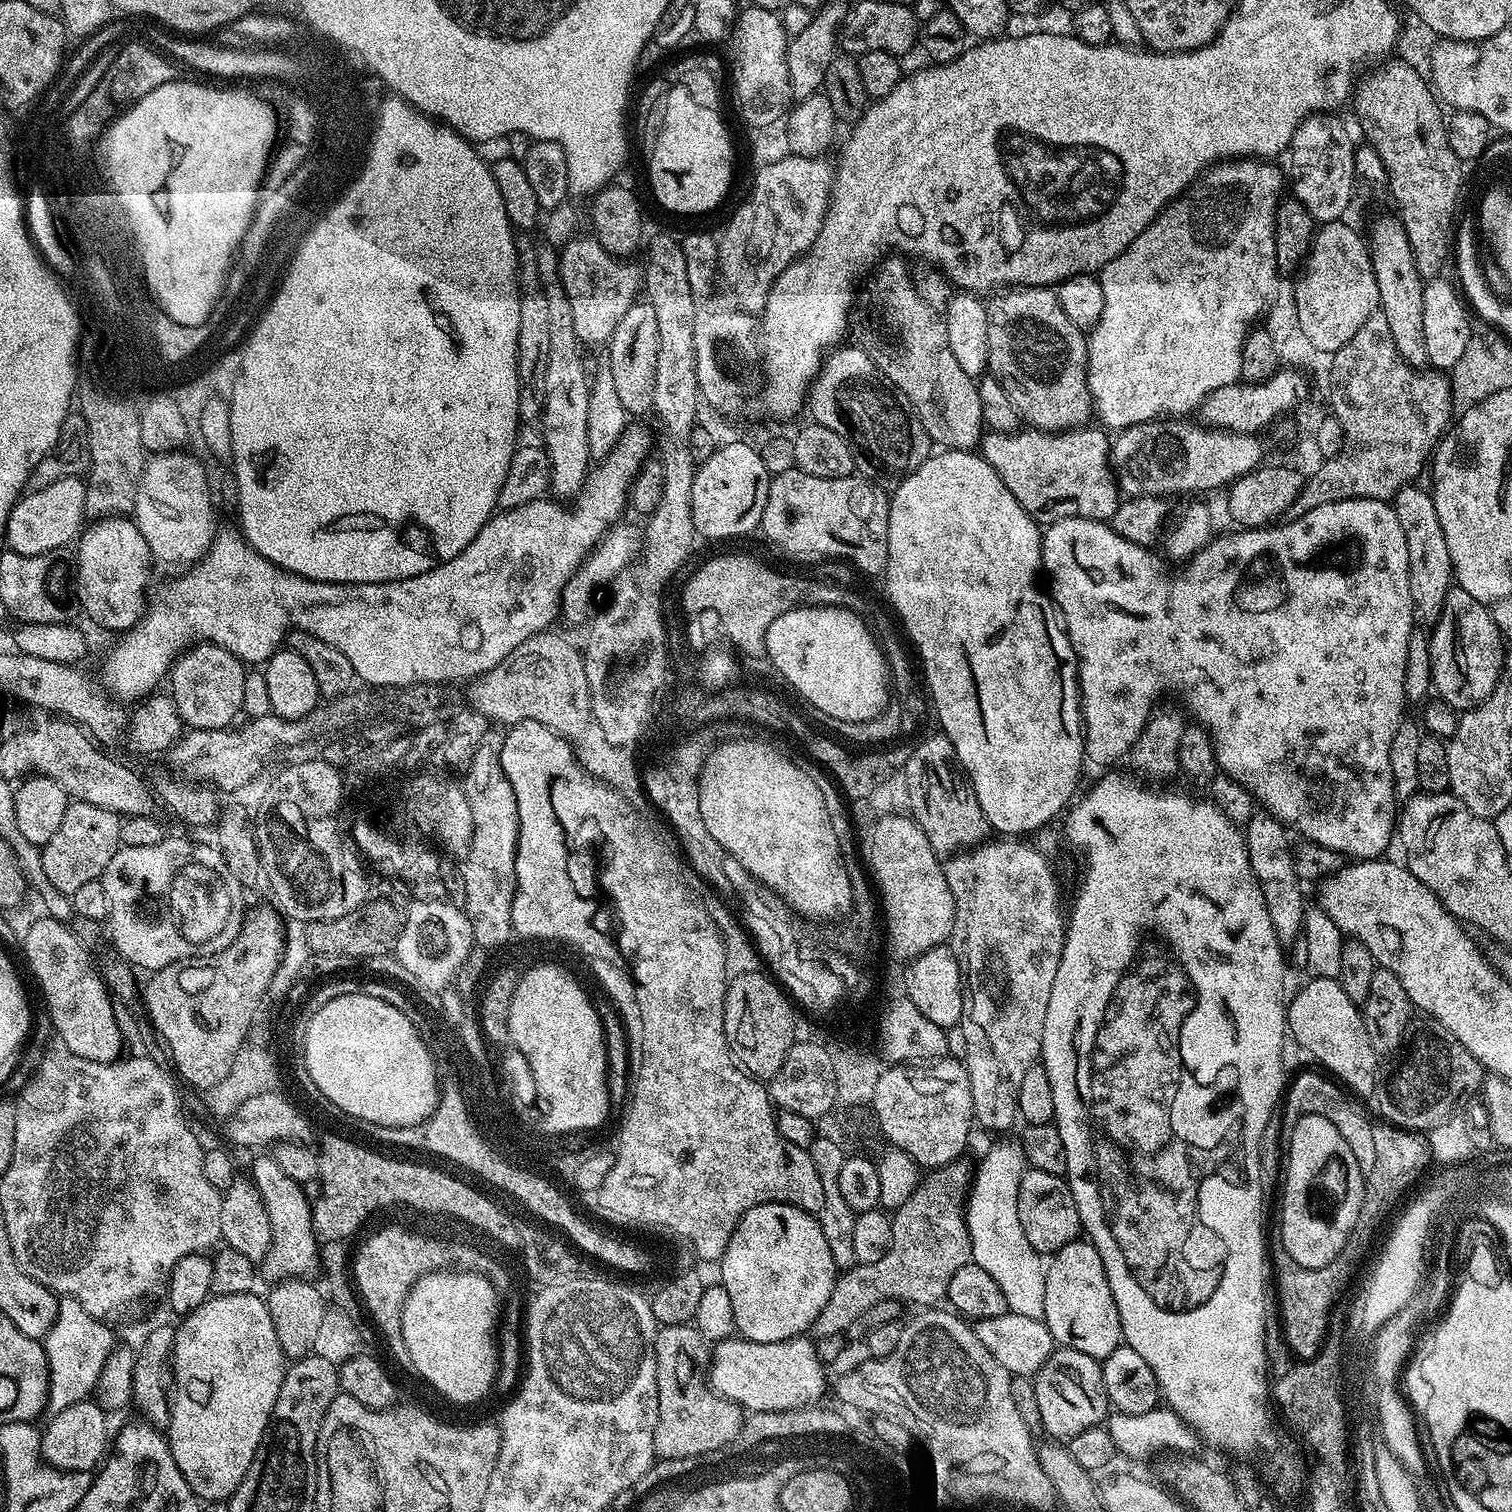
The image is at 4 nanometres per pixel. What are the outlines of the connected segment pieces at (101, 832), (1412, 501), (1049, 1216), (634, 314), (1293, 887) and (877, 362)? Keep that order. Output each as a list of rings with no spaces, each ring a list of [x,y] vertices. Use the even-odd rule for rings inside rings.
[[[81,800],[69,803],[66,815],[62,817],[62,823],[58,825],[54,838],[50,838],[50,842],[42,845],[43,879],[49,880],[59,892],[67,894],[79,890],[85,882],[99,880],[100,875],[106,870],[106,866],[110,866],[110,858],[114,858],[114,854],[122,847],[120,842],[121,823],[121,817],[110,810],[102,810],[102,806],[94,806]]]
[[[1411,484],[1396,492],[1392,505],[1402,532],[1406,537],[1408,577],[1410,578],[1411,600],[1415,602],[1419,619],[1431,628],[1438,622],[1445,605],[1446,594],[1452,587],[1452,563],[1446,538],[1438,522],[1437,510],[1434,508],[1431,495],[1424,489]]]
[[[1028,1168],[1018,1186],[1018,1222],[1022,1222],[1022,1230],[1026,1230],[1030,1246],[1041,1254],[1057,1252],[1077,1239],[1082,1232],[1080,1215],[1067,1179],[1046,1174],[1046,1170]]]
[[[637,302],[622,314],[622,322],[614,326],[614,334],[608,339],[606,351],[608,360],[606,366],[610,370],[610,378],[614,378],[614,387],[618,394],[618,399],[622,401],[622,406],[627,410],[629,417],[649,415],[652,412],[654,402],[654,370],[658,366],[658,318],[654,315],[654,306],[647,302]]]
[[[1256,810],[1243,829],[1243,834],[1244,849],[1248,852],[1254,878],[1258,878],[1262,896],[1266,898],[1266,910],[1270,913],[1270,922],[1274,922],[1274,930],[1281,945],[1288,946],[1295,936],[1297,939],[1301,935],[1306,911],[1304,892],[1300,889],[1302,881],[1295,870],[1294,852],[1291,847],[1288,849],[1289,833],[1285,825],[1269,816],[1267,811]]]
[[[896,254],[885,255],[867,277],[868,285],[859,289],[850,313],[850,336],[856,339],[853,341],[864,349],[874,366],[908,401],[933,445],[944,450],[975,449],[986,431],[982,418],[982,398],[978,398],[976,389],[977,381],[968,376],[962,366],[958,366],[954,353],[950,351],[941,313],[923,301],[916,289],[913,273],[910,270],[908,273],[907,266],[899,259],[903,260]]]

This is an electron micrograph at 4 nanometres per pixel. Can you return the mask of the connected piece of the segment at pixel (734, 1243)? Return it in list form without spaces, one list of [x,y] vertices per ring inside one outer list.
[[[763,1204],[748,1211],[737,1222],[718,1267],[719,1283],[734,1302],[737,1333],[759,1344],[805,1335],[830,1299],[838,1275],[819,1219],[793,1204]]]

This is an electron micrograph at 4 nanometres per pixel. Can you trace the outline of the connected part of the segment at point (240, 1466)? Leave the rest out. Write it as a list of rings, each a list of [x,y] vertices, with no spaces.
[[[252,1292],[209,1295],[202,1306],[179,1323],[170,1357],[174,1387],[170,1392],[166,1439],[192,1493],[204,1502],[224,1502],[238,1490],[242,1478],[246,1478],[246,1470],[250,1470],[250,1462],[254,1462],[254,1454],[272,1417],[274,1402],[278,1402],[278,1390],[282,1390],[286,1357],[282,1346],[278,1346],[278,1334],[274,1334],[267,1303]]]

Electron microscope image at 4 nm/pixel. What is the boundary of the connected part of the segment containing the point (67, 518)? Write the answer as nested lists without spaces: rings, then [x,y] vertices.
[[[67,476],[46,490],[28,492],[21,495],[8,519],[6,539],[7,547],[18,554],[46,554],[67,549],[68,543],[81,535],[82,525],[86,520],[85,481],[78,476]]]

